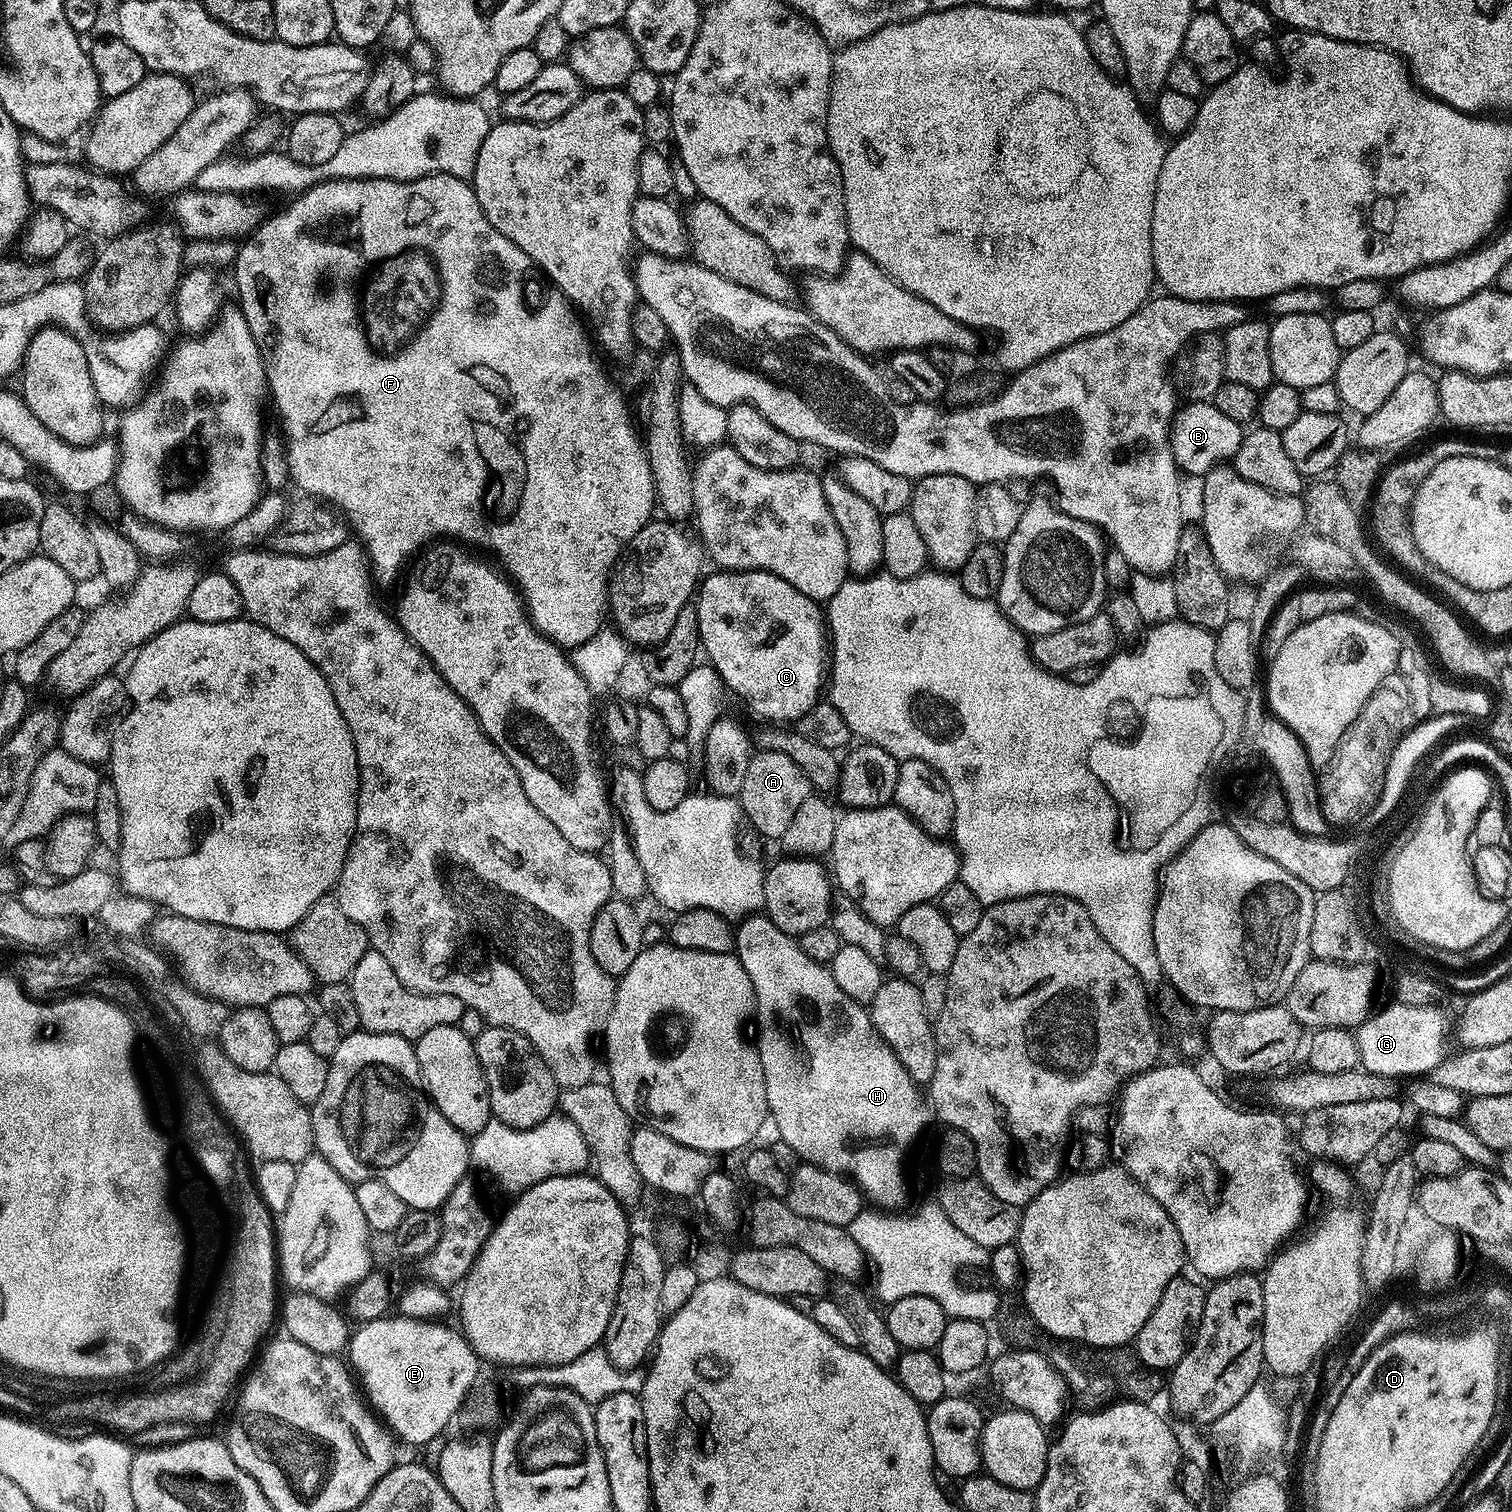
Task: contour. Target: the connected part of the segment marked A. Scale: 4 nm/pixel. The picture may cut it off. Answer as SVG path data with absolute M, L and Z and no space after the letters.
M760 750L751 757L738 795L740 811L743 819L752 823L754 831L761 832L766 839L776 842L786 834L798 806L802 806L802 802L806 802L806 798L813 795L813 792L806 774L793 759L781 752Z

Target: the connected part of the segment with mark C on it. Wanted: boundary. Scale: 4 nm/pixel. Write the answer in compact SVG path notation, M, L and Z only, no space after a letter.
M709 571L701 579L694 596L700 646L707 663L715 668L725 689L741 696L762 719L794 722L802 718L821 699L820 683L826 680L826 616L821 605L769 572L712 571L716 572Z

